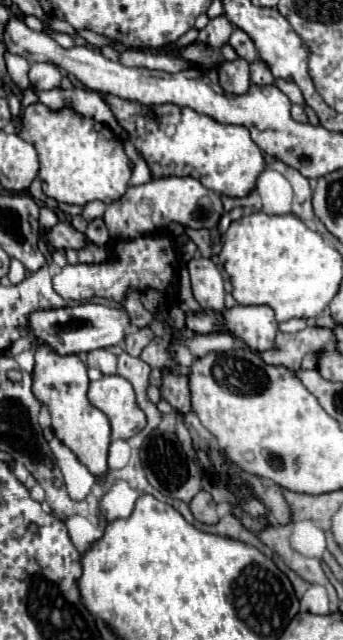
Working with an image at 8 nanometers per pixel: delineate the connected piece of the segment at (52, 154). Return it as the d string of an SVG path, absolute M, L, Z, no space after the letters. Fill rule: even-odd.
M43 104L23 108L21 124L19 136L31 142L39 152L39 178L45 196L57 202L85 206L91 200L115 202L125 194L131 168L127 166L127 156L119 138L107 126L77 116L67 108L53 112Z

